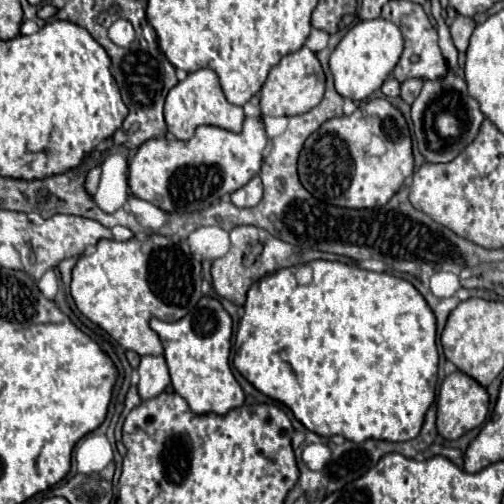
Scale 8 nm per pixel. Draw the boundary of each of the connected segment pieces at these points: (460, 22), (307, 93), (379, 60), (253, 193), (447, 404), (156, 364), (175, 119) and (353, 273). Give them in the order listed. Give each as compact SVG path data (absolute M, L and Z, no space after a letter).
M457 16L451 24L451 38L453 38L453 44L457 46L459 52L465 52L467 46L469 46L469 38L473 34L473 28L475 28L475 22L473 18L467 18L467 16Z
M307 46L299 48L297 52L291 52L287 56L281 58L281 62L277 66L271 68L267 82L263 84L259 98L261 98L261 112L267 116L297 116L297 114L305 114L311 108L315 108L321 98L323 98L323 90L325 90L325 74L323 68L315 56L313 50L309 50Z
M385 18L375 20L359 20L349 32L341 38L337 48L329 58L331 74L335 78L335 88L341 96L351 98L355 102L367 100L375 90L381 88L385 78L393 72L399 56L403 52L403 36L401 30Z
M255 176L251 178L245 186L241 186L239 190L235 190L231 194L231 202L239 208L251 208L251 206L257 206L263 198L263 184L261 184L261 178Z
M455 370L443 380L439 388L439 398L437 398L437 432L443 438L457 440L467 430L481 426L483 420L487 418L487 412L489 412L489 394L487 394L487 388L483 388L477 380L473 380L461 370Z
M143 356L137 372L139 372L139 396L143 400L159 396L171 382L167 362L163 356Z
M201 68L195 70L191 74L187 74L185 80L181 80L177 86L173 86L167 94L165 100L165 122L167 122L167 130L177 138L177 140L189 140L195 132L197 126L201 124L211 124L211 126L219 126L231 132L239 132L243 126L245 114L241 106L229 104L221 86L219 86L219 78L213 70L209 68Z
M313 260L309 262L313 268L313 280L309 284L299 284L295 280L295 270L293 268L283 268L279 272L273 272L261 280L257 280L245 302L245 316L239 322L237 328L232 365L239 370L259 392L265 396L283 402L285 406L291 408L295 418L311 432L319 434L321 438L331 438L335 434L345 436L351 442L363 442L363 440L387 440L387 442L405 442L413 440L425 422L427 408L435 400L435 386L437 386L437 364L439 364L439 354L437 354L437 326L435 326L435 314L431 312L429 304L425 298L419 294L419 290L407 282L405 278L397 278L387 272L369 272L353 264L343 264L343 262L329 262L329 260Z

